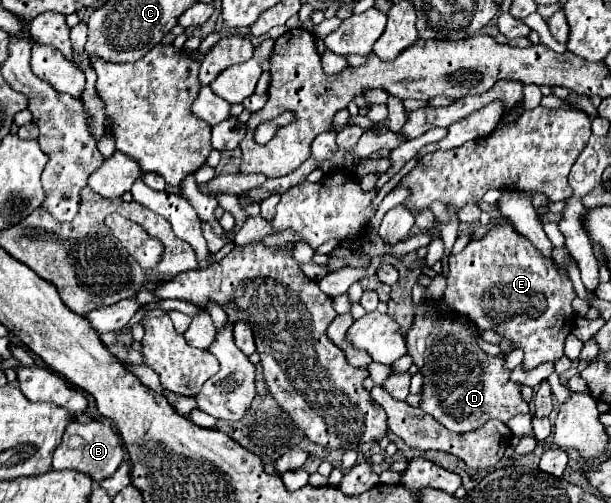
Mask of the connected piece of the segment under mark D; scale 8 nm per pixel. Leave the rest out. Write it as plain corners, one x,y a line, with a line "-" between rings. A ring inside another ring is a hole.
426,304
414,306
414,322
412,322
410,330
406,332
408,354
412,356
420,374
424,376
420,408
452,432
472,432
472,430
480,428
484,422
488,422
490,418
508,422
516,414
530,412
528,404
524,402
524,398
520,394
520,384
512,382
510,370
504,368
504,356
486,354
476,342
476,332
478,332
478,328
470,326
468,318
464,318
464,316
456,318
452,312
442,312
438,306
434,306
428,312

